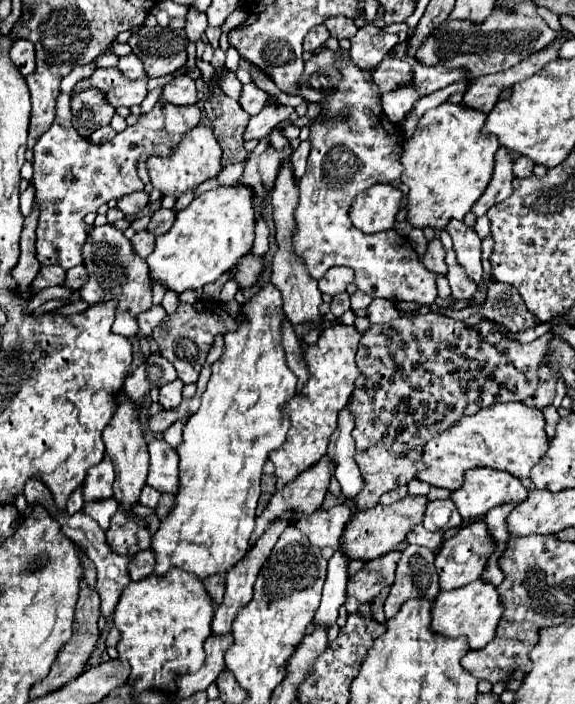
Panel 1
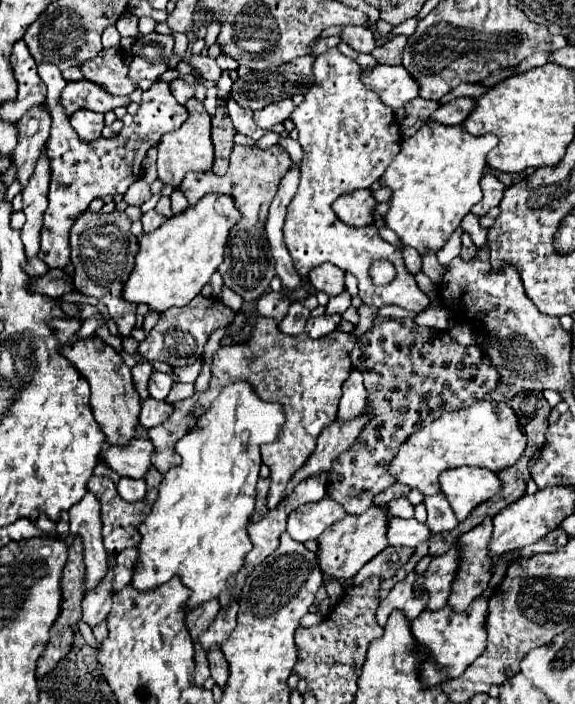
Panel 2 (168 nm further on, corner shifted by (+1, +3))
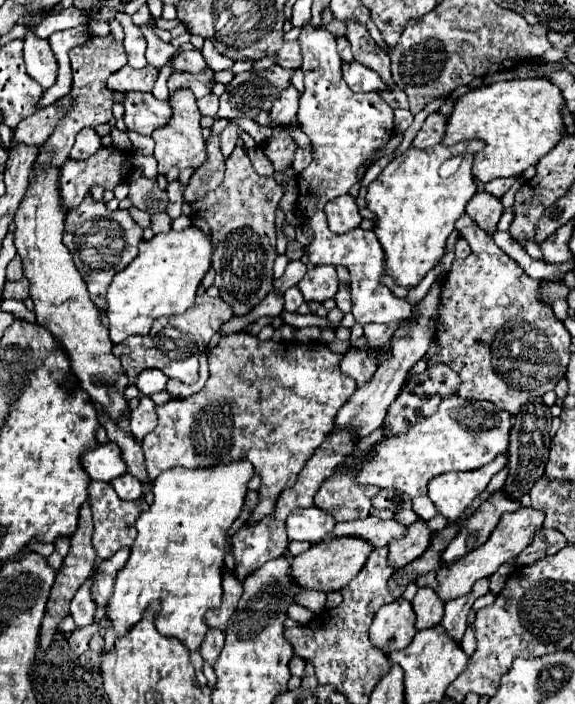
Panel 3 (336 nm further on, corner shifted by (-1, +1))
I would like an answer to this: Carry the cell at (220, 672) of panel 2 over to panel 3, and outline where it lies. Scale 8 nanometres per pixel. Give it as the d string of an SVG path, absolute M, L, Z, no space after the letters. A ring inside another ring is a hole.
M208 628L206 638L200 646L200 654L208 664L214 664L220 650L222 650L222 646L224 646L224 632L218 630L218 628Z

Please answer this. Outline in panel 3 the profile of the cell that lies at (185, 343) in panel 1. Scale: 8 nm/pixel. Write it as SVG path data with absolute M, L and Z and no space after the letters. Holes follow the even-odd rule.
M202 294L196 298L194 306L184 314L162 316L152 324L146 336L134 336L126 342L120 342L112 348L112 352L120 358L122 368L128 376L126 386L132 386L136 382L136 376L146 368L158 368L168 378L178 378L184 384L194 384L198 380L198 356L208 346L210 338L220 330L220 326L232 316L234 314L230 306L226 306L222 298L210 298L208 294Z

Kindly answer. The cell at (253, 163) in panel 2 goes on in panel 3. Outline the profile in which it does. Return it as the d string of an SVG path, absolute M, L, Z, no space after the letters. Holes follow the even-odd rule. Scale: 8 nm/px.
M234 148L232 156L226 160L226 170L224 170L224 180L222 184L206 194L206 198L194 202L192 214L196 218L204 218L210 224L212 230L212 268L216 270L216 280L214 286L220 290L220 298L228 302L234 310L234 316L244 316L250 314L272 290L272 264L276 260L276 232L274 232L274 212L276 206L282 198L282 186L274 178L258 176L246 156L244 148Z

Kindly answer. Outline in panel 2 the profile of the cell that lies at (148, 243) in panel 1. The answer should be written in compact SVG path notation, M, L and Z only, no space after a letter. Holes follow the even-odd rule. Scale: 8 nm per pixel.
M154 210L146 212L146 214L142 216L142 224L144 224L142 234L150 234L150 232L154 232L154 230L156 230L156 228L160 228L164 222L166 222L166 218L164 218L164 216L160 216L158 212L154 212Z

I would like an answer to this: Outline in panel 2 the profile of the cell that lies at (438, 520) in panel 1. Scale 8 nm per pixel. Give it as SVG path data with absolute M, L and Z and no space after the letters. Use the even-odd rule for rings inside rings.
M440 492L436 496L428 496L424 500L426 510L428 510L428 520L426 526L436 534L436 532L446 532L446 530L454 530L458 524L458 518L454 516L446 496Z

